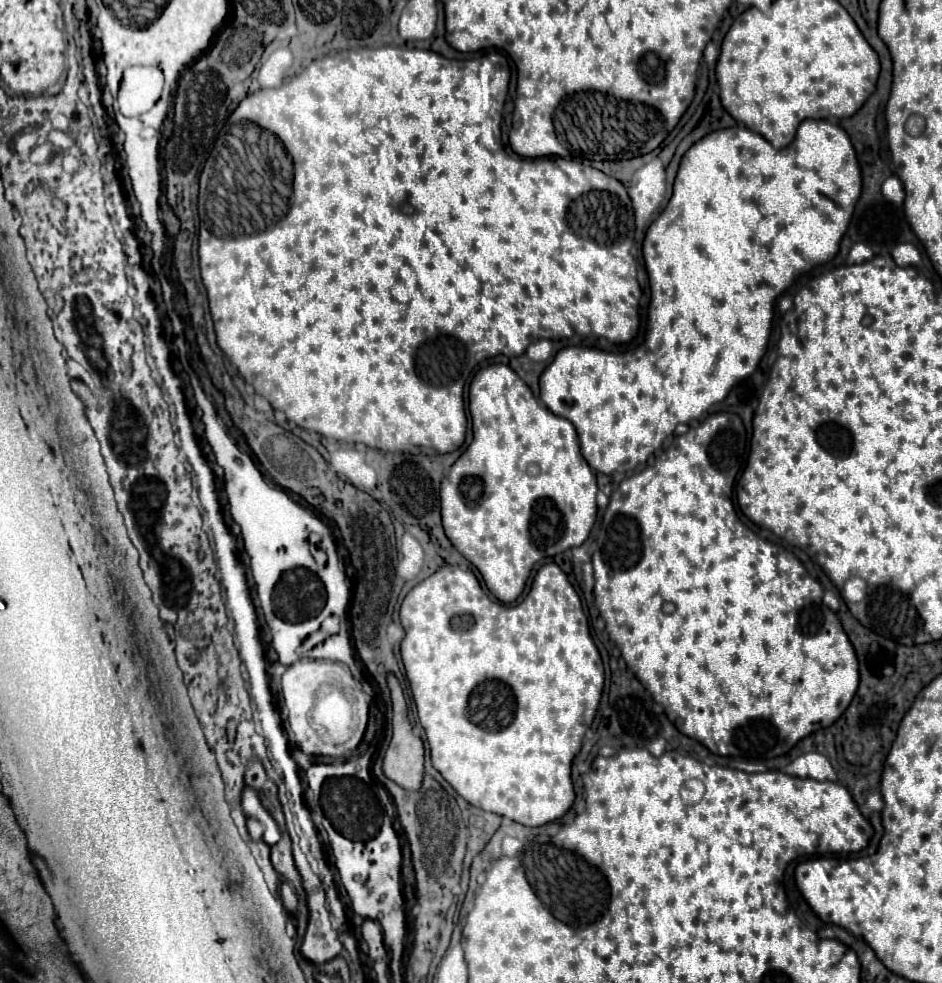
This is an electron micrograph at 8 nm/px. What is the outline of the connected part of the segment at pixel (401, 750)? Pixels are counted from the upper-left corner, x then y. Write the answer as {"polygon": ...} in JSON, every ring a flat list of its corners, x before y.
{"polygon":[[388,672,386,680,388,680,388,688,392,692,394,736,392,736,392,742,390,742,390,746,386,750,386,756,384,756,384,774,406,790,418,790,420,784,422,784,422,774,424,774,424,744,412,732,412,726,408,722,408,706,406,706,406,700,404,700,404,694,402,694,402,688,400,688,396,676,392,672]]}

